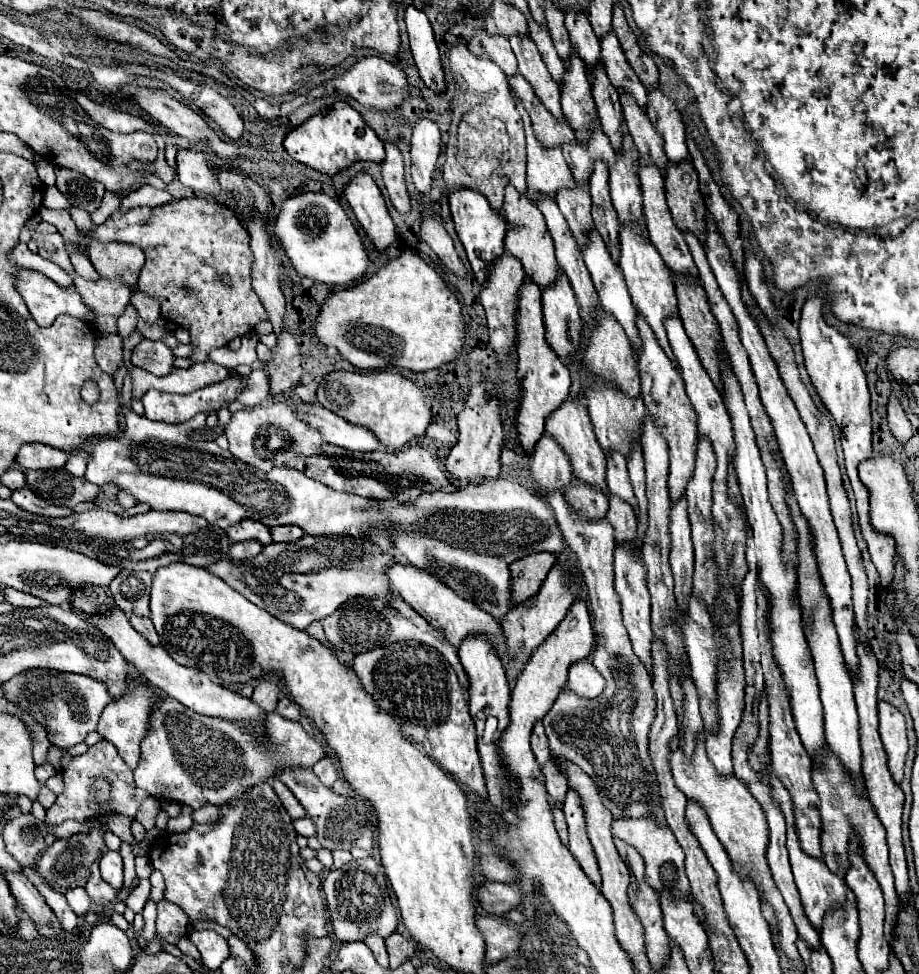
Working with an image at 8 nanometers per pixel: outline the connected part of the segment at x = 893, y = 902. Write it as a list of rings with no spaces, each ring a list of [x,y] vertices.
[[[825,746],[823,748],[823,760],[815,762],[813,760],[813,770],[811,770],[811,780],[813,786],[821,798],[821,818],[823,818],[823,832],[821,832],[821,848],[823,848],[823,860],[829,866],[831,872],[835,872],[839,878],[845,878],[845,872],[849,868],[849,858],[847,858],[847,846],[849,846],[849,836],[851,832],[859,832],[861,836],[861,850],[867,866],[875,874],[883,894],[885,894],[885,906],[887,906],[887,916],[885,916],[885,936],[891,940],[891,916],[895,916],[895,908],[899,904],[895,884],[893,884],[893,872],[887,860],[887,840],[885,840],[885,828],[881,820],[877,818],[875,808],[871,806],[871,800],[867,796],[867,790],[859,790],[859,784],[847,776],[847,768],[839,764],[839,758]]]

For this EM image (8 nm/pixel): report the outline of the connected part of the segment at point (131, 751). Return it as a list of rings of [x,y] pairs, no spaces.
[[[139,678],[137,684],[129,684],[129,692],[121,698],[121,700],[115,700],[111,704],[105,706],[101,718],[99,718],[99,726],[97,726],[97,732],[109,740],[111,744],[117,746],[119,750],[119,756],[127,762],[129,768],[137,768],[137,762],[139,762],[139,742],[143,740],[143,736],[147,734],[147,728],[149,728],[149,712],[155,704],[155,698],[157,698],[159,690],[157,688],[151,688],[145,680]]]

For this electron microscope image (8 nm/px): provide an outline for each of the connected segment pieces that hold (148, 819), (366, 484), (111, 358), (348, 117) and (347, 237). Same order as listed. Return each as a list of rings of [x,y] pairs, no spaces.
[[[153,796],[145,798],[137,812],[137,822],[145,826],[145,830],[151,830],[155,826],[155,818],[157,818],[159,810],[161,810],[161,806],[159,806],[157,798],[153,798]]]
[[[323,444],[321,454],[307,458],[305,460],[305,476],[323,482],[325,486],[333,490],[343,490],[343,492],[355,492],[365,498],[393,498],[401,502],[411,502],[423,492],[435,492],[435,490],[445,490],[453,492],[457,490],[449,478],[447,472],[443,470],[439,458],[435,458],[431,452],[411,446],[395,452],[385,452],[385,450],[375,450],[375,452],[351,452],[333,444]]]
[[[101,334],[95,346],[95,358],[101,370],[107,374],[115,374],[123,364],[121,356],[121,336],[119,334]]]
[[[335,102],[331,108],[323,108],[305,124],[291,130],[283,146],[293,160],[329,176],[335,176],[347,170],[355,162],[365,160],[365,162],[381,164],[385,160],[383,142],[375,136],[375,132],[371,132],[371,128],[367,128],[359,112],[355,112],[347,102]]]
[[[305,192],[283,202],[275,218],[275,236],[301,278],[323,284],[355,284],[365,276],[367,252],[341,204],[327,194]]]

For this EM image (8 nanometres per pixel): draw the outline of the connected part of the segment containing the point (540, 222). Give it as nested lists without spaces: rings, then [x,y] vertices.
[[[511,186],[505,188],[503,212],[505,212],[505,220],[507,220],[505,250],[523,264],[525,274],[527,274],[527,278],[531,278],[531,282],[535,282],[539,288],[551,286],[557,280],[557,276],[559,276],[559,264],[555,260],[553,240],[551,240],[551,234],[547,232],[543,214],[539,212],[539,208],[535,204],[531,204],[529,198],[519,194]]]

